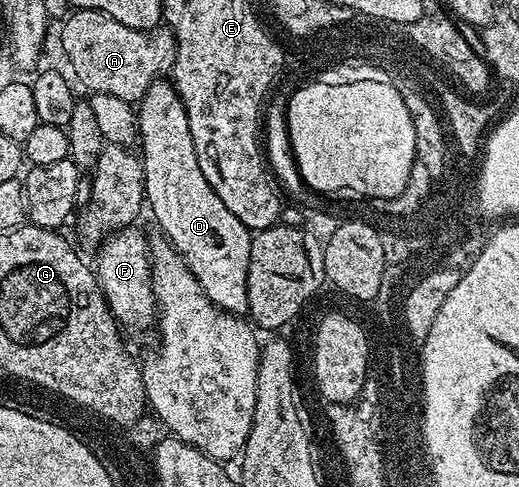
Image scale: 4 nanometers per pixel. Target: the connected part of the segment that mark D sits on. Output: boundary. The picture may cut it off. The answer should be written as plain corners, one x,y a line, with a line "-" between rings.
158,77
155,79
146,89
144,96
140,98
138,104
138,147
142,152
142,162
144,164
144,197
146,207
149,212
152,210
152,215
156,218
157,225
160,226
159,234
167,239
172,244
173,249
184,258
186,265
190,269
190,273
194,273
198,285
202,285
206,297
210,297
210,301
214,301
214,305
218,305
224,311
230,311
234,315
243,316
248,310
247,266
250,265
250,249
253,232
249,231
246,225
242,225
242,221
238,221
238,217
234,217
234,213
230,213
230,209
226,209
226,205
222,205
218,193
214,193
214,189
210,189
210,181
206,181
206,177
202,177
202,165
198,165
198,153
194,153
194,137
190,137
190,123
186,121
186,109
182,105
180,95
176,91
176,86
167,78

